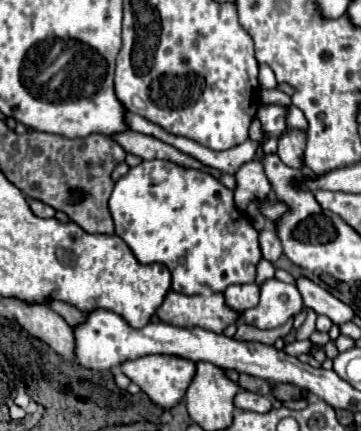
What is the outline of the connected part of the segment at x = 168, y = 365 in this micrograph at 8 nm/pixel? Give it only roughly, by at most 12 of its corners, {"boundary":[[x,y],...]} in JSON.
{"boundary":[[156,355],[122,373],[166,409],[186,393],[196,365]]}

